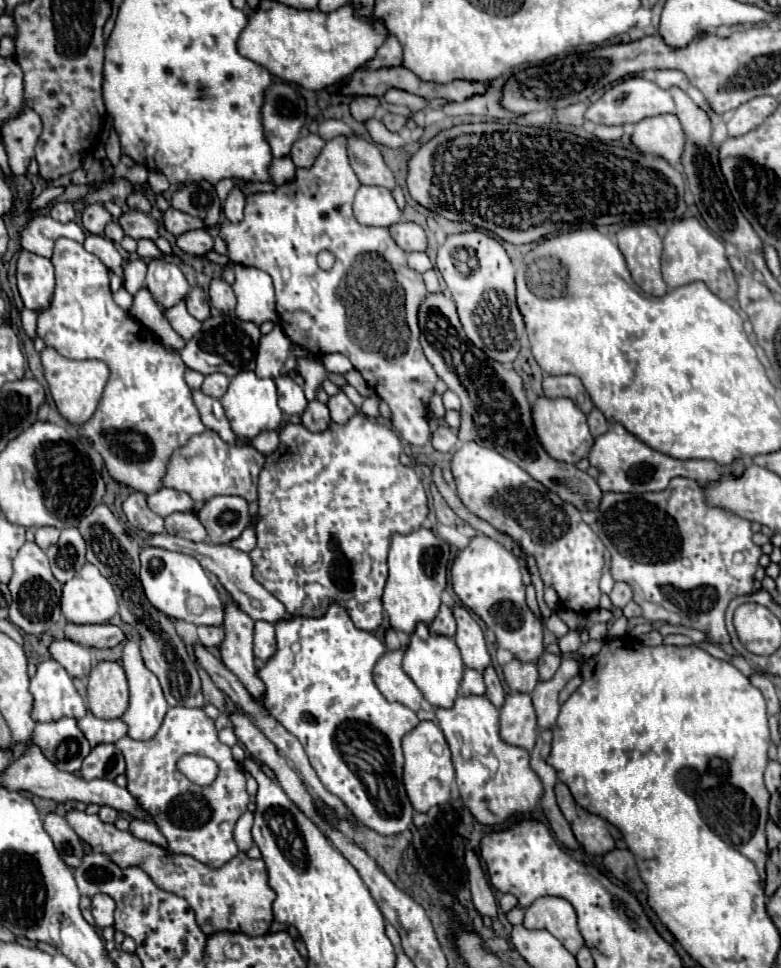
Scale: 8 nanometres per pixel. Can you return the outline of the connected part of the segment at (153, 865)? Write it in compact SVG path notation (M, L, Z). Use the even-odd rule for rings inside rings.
M72 809L66 813L66 821L82 841L86 841L92 849L106 853L118 867L124 869L136 865L144 869L160 889L184 897L194 909L196 923L206 935L216 931L240 931L252 937L268 933L268 927L274 919L272 901L276 893L268 883L268 873L262 859L250 859L246 853L238 853L236 859L230 859L224 863L224 867L212 869L190 855L174 855L168 849L142 841L128 831L120 831L112 823L100 821L98 815Z

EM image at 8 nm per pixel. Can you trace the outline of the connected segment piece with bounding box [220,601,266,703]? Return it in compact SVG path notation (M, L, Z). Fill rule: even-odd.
M228 601L224 631L226 639L220 645L224 665L238 677L238 681L250 693L250 697L262 703L266 685L258 677L258 669L254 665L254 653L252 653L254 619L248 617L244 611L240 611L232 601Z

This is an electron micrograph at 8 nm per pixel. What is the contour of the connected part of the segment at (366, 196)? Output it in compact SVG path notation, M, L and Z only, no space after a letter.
M362 185L354 199L354 215L362 225L390 227L400 221L402 213L388 189Z

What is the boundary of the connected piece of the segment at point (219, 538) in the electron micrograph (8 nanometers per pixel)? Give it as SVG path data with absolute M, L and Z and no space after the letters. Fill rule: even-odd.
M224 495L214 497L214 499L210 499L210 501L204 503L202 515L200 515L200 511L198 511L196 515L202 519L202 525L206 527L210 541L216 543L216 545L228 545L228 543L232 543L232 541L238 539L240 533L250 525L248 503L246 503L246 499L242 499L242 497L224 497Z

